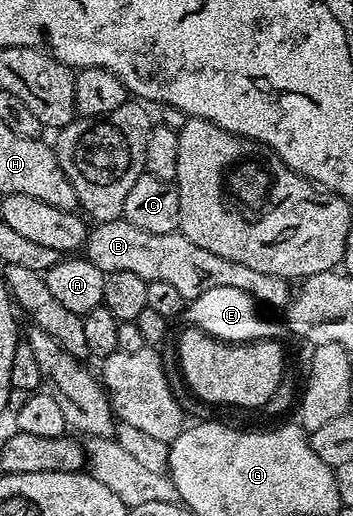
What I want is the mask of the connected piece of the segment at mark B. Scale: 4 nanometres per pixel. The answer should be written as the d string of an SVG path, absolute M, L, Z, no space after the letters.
M122 219L98 222L88 232L85 256L104 275L129 271L139 275L145 282L170 283L176 291L181 291L181 295L188 302L197 295L205 295L205 291L213 291L213 287L237 287L237 291L245 291L250 297L255 298L260 306L271 311L283 311L286 310L293 296L293 289L287 286L290 285L288 278L265 275L265 271L253 271L253 267L245 267L245 263L233 263L233 259L221 259L221 255L213 255L213 251L205 251L205 247L197 247L197 243L189 243L189 239L185 239L185 235L181 232L153 235L153 231L141 231L141 227L133 227L133 223Z

